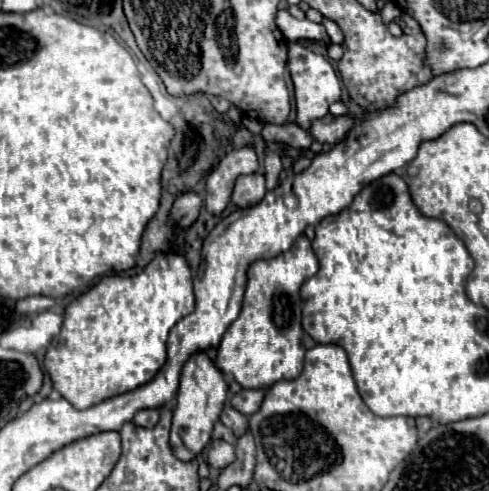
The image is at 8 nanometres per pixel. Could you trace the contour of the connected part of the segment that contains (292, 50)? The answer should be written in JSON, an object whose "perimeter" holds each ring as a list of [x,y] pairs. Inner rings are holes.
{"perimeter":[[[290,43],[288,45],[288,69],[292,75],[292,83],[294,83],[294,99],[296,99],[296,123],[302,129],[310,129],[312,121],[320,119],[326,115],[328,107],[336,101],[340,101],[340,81],[336,77],[334,67],[330,65],[330,61],[324,55],[318,55],[314,51],[310,51],[308,47],[300,45],[300,43]]]}

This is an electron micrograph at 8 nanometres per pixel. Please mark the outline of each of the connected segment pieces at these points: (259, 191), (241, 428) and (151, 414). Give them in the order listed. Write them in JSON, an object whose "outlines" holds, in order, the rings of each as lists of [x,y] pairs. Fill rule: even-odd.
{"outlines":[[[[250,173],[242,175],[236,179],[234,193],[232,193],[232,203],[236,207],[252,207],[260,203],[266,195],[266,185],[264,185],[264,175],[262,173]]],[[[224,405],[222,413],[220,413],[220,421],[226,427],[230,427],[236,437],[240,437],[240,435],[244,435],[244,431],[248,431],[248,419],[240,411],[230,407],[230,405]]],[[[142,409],[142,411],[136,413],[134,423],[140,425],[140,427],[148,427],[150,429],[150,427],[154,427],[158,423],[158,419],[160,419],[160,411],[158,409]]]]}

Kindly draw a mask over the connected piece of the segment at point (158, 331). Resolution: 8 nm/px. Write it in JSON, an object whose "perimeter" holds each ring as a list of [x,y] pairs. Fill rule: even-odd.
{"perimeter":[[[158,253],[138,275],[104,277],[98,285],[74,299],[64,309],[64,321],[58,335],[60,343],[52,343],[48,347],[44,355],[44,369],[50,375],[54,389],[68,399],[68,403],[72,403],[76,409],[92,407],[108,397],[146,385],[166,363],[166,339],[170,327],[192,311],[192,273],[186,259],[172,253]]]}

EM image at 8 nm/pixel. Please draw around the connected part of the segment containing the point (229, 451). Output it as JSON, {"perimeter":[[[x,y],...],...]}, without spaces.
{"perimeter":[[[214,439],[210,443],[210,451],[208,451],[208,463],[210,467],[216,467],[216,469],[224,469],[228,467],[232,461],[236,459],[234,455],[234,445],[222,441],[222,439]]]}

